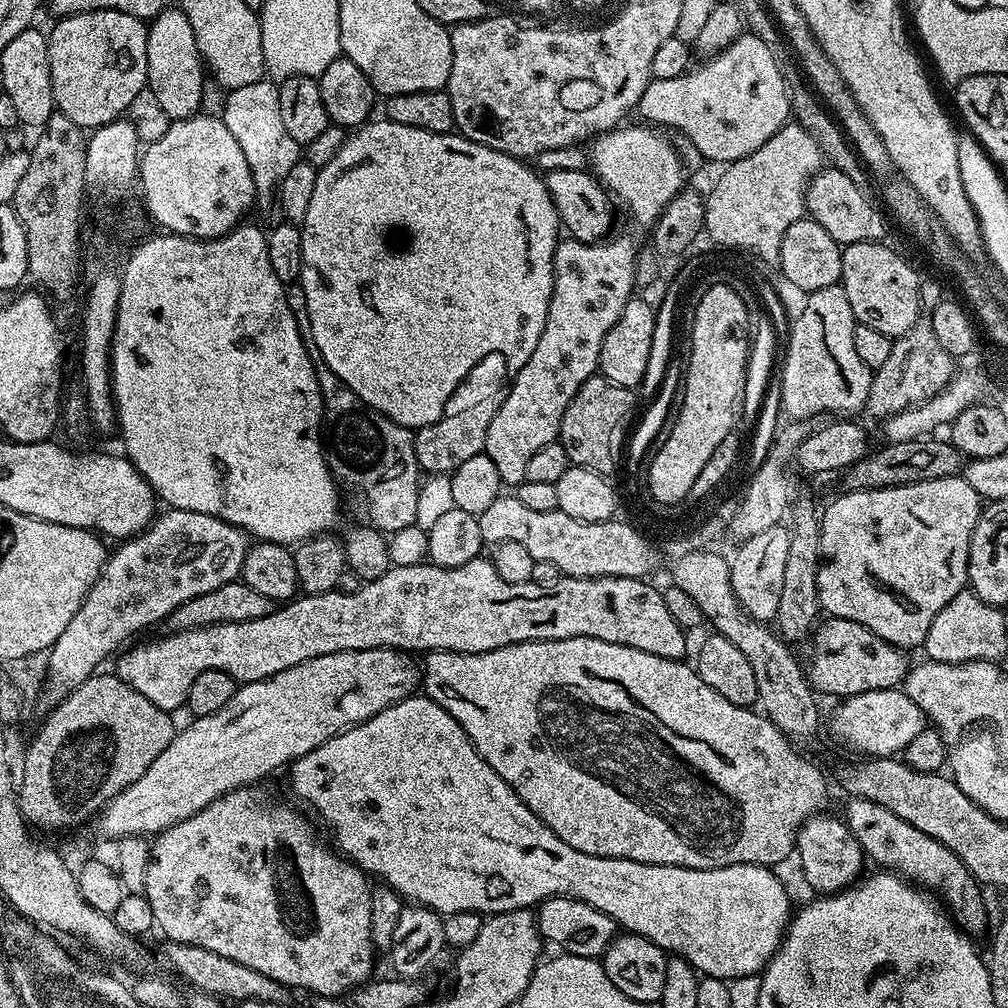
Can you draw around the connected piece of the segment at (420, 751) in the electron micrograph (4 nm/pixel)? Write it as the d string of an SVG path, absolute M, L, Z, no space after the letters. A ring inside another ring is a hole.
M423 694L407 696L397 704L392 704L386 710L374 714L374 718L356 724L345 732L339 732L334 738L322 742L322 746L310 750L310 754L306 754L301 760L295 761L290 771L292 771L293 794L298 799L305 800L320 815L321 822L332 831L331 843L335 845L341 856L357 864L369 877L377 876L380 879L377 881L393 888L405 901L439 912L443 917L459 912L495 914L506 910L532 908L543 904L551 896L565 896L571 900L581 900L602 910L602 914L616 921L625 933L646 938L663 948L665 953L690 961L697 973L713 976L725 982L733 982L732 980L738 979L739 976L754 975L755 977L763 973L771 962L772 955L780 949L780 944L784 941L784 933L788 930L788 922L794 915L794 904L788 901L788 892L784 889L783 882L772 873L775 871L771 867L763 864L735 864L721 868L679 868L669 864L643 864L626 858L582 854L582 850L574 850L574 846L562 842L562 838L558 838L558 834L554 834L554 830L550 830L550 826L546 826L546 822L542 822L542 818L538 818L534 810L530 810L530 806L526 806L526 802L522 802L522 798L514 794L514 790L505 780L498 778L498 774L490 770L490 766L482 758L482 754L478 754L478 750L470 742L462 726L458 726L458 722L454 722L454 718L450 718L450 714L442 710L442 706L438 706Z

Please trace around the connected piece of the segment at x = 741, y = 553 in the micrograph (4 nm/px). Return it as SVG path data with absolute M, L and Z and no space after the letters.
M777 526L743 541L736 557L731 557L733 592L748 615L758 621L772 622L776 619L778 598L782 594L782 574L786 574L786 558L790 554L791 541L789 529Z

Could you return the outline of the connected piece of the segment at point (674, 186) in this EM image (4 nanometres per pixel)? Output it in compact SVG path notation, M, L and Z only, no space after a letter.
M643 123L640 124L632 124L629 128L624 128L625 126L617 126L613 128L611 132L601 132L599 136L595 137L590 144L590 168L596 179L599 180L600 183L604 185L605 189L607 189L610 193L611 199L615 201L619 207L621 204L624 208L632 208L633 222L636 223L638 227L648 230L651 229L653 224L655 224L655 222L659 219L664 207L666 207L666 205L671 202L676 195L686 188L686 182L684 182L684 170L686 171L686 164L682 159L681 153L679 151L676 153L675 150L672 149L671 142L668 141L666 137L659 136L659 134L656 133L659 131L657 131L655 127L645 126Z

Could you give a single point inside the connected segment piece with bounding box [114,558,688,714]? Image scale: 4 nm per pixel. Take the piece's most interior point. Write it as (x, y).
(424, 608)

